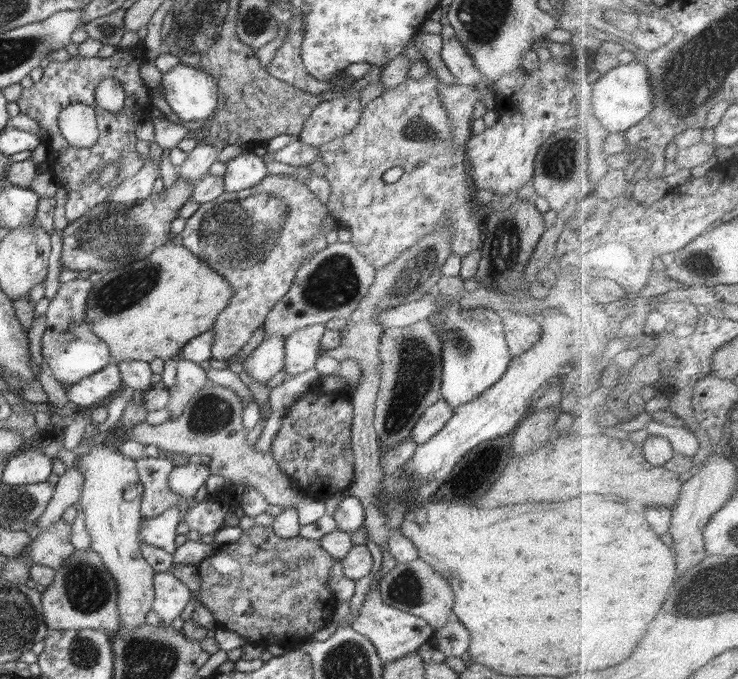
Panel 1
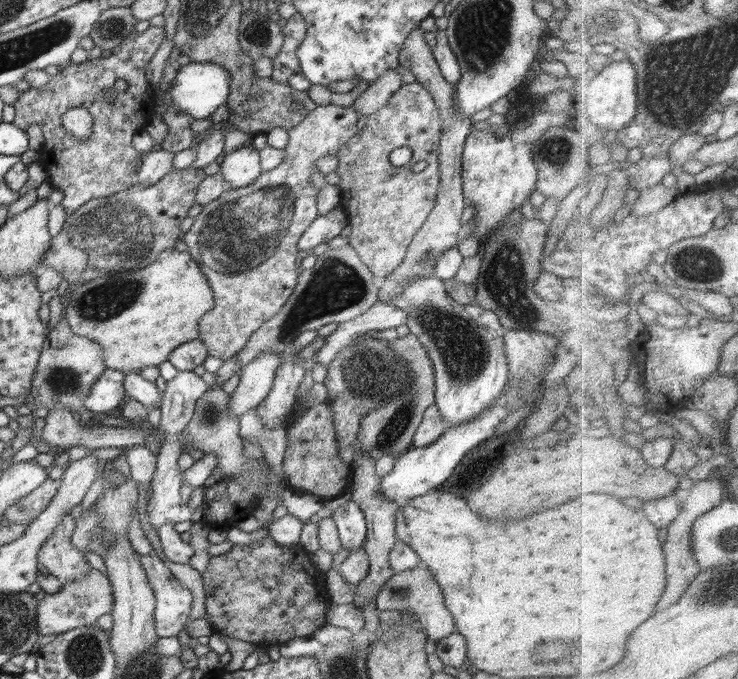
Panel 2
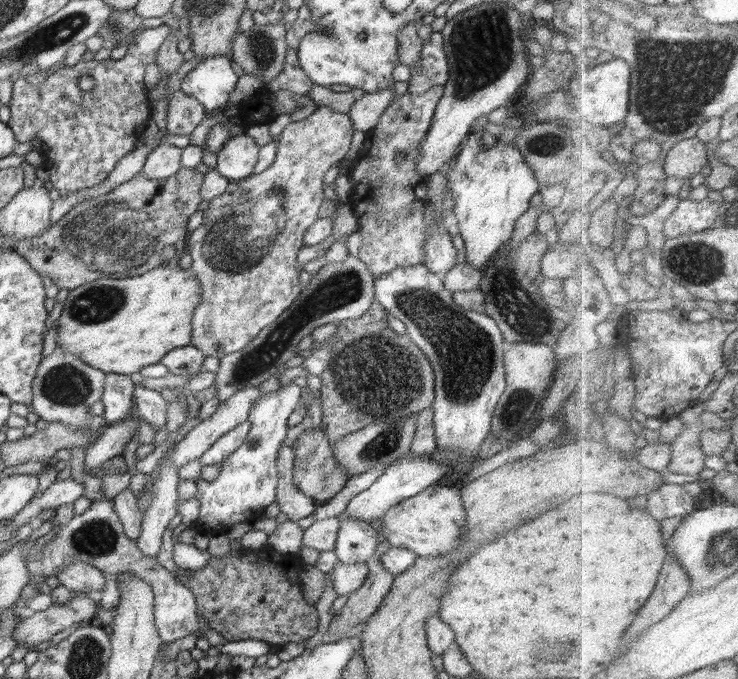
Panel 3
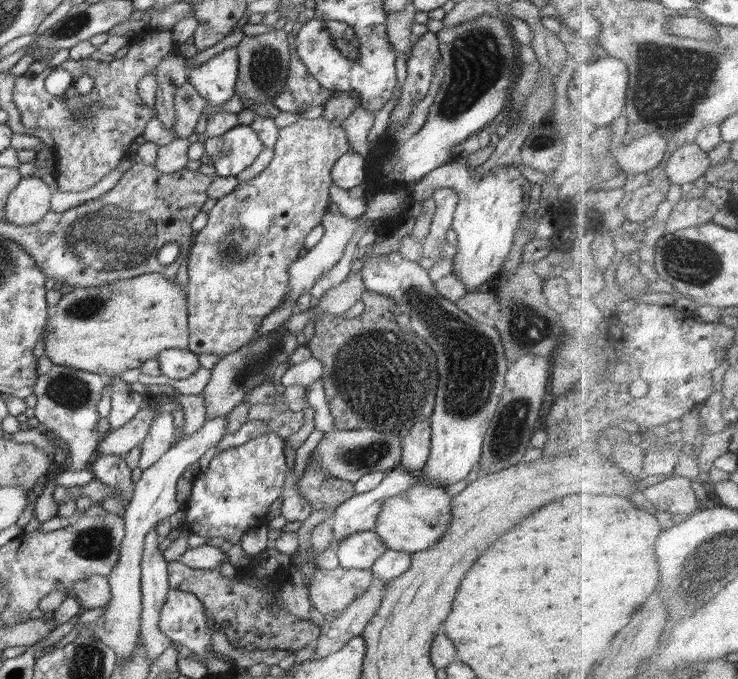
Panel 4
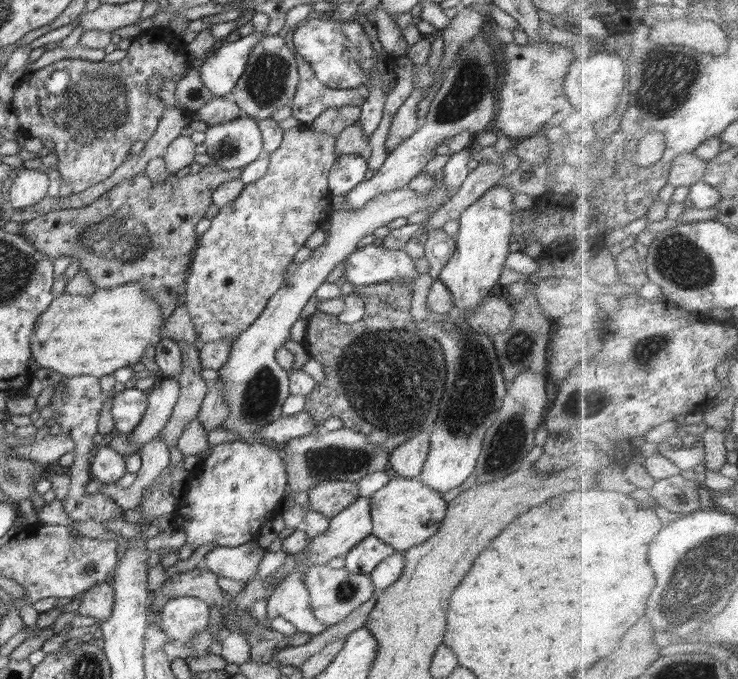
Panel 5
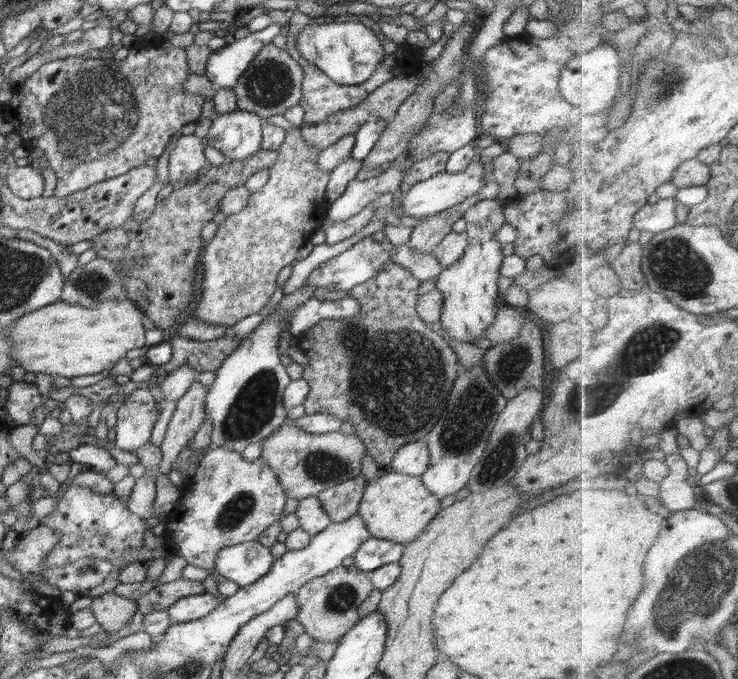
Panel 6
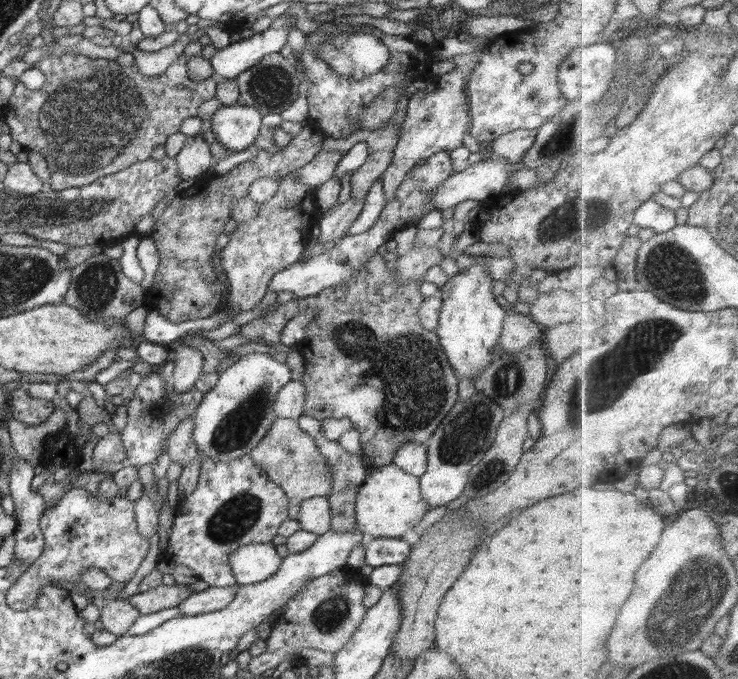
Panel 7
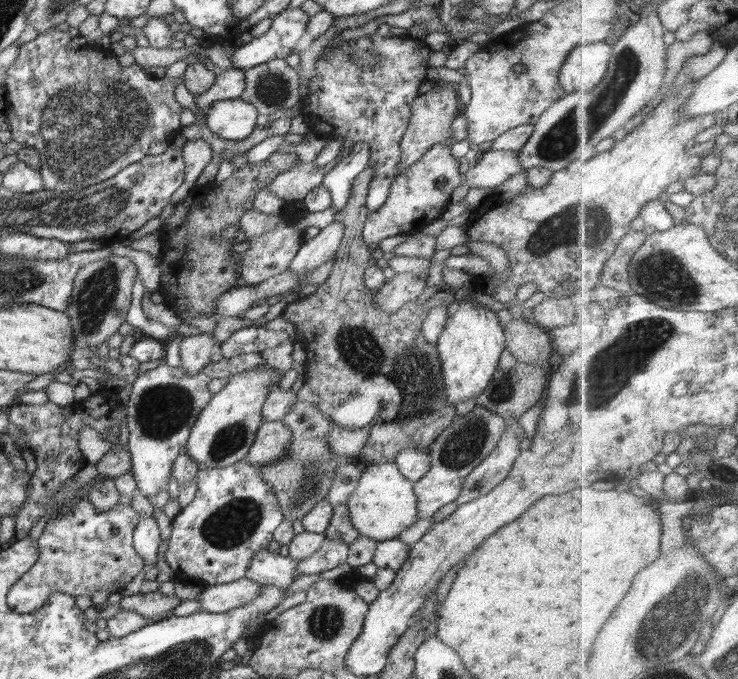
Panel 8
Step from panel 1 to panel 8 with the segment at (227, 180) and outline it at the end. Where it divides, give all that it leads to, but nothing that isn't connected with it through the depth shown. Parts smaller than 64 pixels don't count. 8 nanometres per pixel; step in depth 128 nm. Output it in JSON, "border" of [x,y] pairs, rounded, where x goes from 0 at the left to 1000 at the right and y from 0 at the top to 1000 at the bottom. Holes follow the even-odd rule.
{"border":[[[325,146],[289,150],[279,162],[279,186],[298,203],[325,206],[348,189],[350,161]]]}

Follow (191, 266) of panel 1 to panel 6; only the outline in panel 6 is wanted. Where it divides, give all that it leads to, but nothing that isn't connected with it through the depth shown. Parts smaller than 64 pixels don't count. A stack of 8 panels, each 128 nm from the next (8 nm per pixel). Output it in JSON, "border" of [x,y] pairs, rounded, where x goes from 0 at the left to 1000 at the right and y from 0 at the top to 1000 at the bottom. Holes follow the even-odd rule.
{"border":[[[153,439],[127,454],[84,442],[35,461],[11,486],[16,529],[38,549],[88,554],[92,558],[129,552],[171,527],[173,517],[196,510],[195,451],[172,439]],[[271,561],[260,564],[260,571],[240,591],[238,601],[228,623],[222,649],[217,654],[222,677],[217,683],[217,698],[230,694],[241,670],[262,649],[279,613],[279,583],[282,571]]]}

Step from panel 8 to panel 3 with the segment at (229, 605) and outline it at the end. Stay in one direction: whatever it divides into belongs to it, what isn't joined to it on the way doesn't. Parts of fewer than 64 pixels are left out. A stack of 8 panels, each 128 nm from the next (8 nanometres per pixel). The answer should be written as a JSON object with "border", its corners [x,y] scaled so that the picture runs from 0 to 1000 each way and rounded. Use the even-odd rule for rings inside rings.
{"border":[[[146,733],[127,736],[114,756],[100,758],[100,763],[85,772],[76,789],[57,807],[43,798],[34,819],[39,856],[30,867],[28,879],[35,885],[46,881],[53,873],[50,860],[60,857],[64,848],[79,848],[79,844],[99,825],[117,828],[140,844],[154,848],[163,842],[179,842],[190,848],[192,856],[203,860],[210,875],[207,890],[210,923],[221,946],[241,943],[259,934],[275,937],[263,873],[244,857],[243,850],[222,838],[213,828],[211,820],[205,822],[205,819],[191,816],[183,795],[171,789],[167,772],[157,757],[152,738]]]}

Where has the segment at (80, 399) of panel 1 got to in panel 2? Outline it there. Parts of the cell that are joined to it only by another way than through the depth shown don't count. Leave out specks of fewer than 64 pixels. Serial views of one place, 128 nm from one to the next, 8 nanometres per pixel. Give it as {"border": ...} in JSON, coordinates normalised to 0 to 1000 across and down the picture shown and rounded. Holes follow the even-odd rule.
{"border":[[[144,542],[136,558],[125,567],[125,576],[119,576],[122,582],[111,588],[114,602],[130,613],[160,608],[173,588],[167,564],[168,549]]]}

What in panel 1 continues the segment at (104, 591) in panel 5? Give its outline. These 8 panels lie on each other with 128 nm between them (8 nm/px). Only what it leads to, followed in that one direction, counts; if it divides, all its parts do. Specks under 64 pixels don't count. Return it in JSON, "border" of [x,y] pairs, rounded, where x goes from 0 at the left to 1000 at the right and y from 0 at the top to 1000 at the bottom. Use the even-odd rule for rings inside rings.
{"border":[[[87,764],[69,772],[62,781],[56,781],[41,797],[39,811],[45,828],[79,839],[100,816],[96,784],[96,773]]]}

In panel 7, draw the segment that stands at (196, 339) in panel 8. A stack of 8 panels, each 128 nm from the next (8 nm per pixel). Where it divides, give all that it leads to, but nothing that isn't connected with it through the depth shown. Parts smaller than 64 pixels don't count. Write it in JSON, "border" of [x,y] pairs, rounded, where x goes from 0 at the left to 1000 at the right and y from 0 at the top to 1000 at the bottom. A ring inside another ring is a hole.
{"border":[[[244,510],[236,514],[238,526],[236,527],[236,545],[228,563],[238,577],[252,577],[264,570],[268,557],[274,554],[276,541],[276,524],[268,518],[263,510]]]}

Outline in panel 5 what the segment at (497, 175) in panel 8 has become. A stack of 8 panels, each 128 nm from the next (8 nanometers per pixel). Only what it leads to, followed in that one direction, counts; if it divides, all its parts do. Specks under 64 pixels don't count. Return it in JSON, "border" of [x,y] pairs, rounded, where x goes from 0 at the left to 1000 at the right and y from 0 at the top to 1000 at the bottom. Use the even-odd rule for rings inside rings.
{"border":[[[591,252],[587,259],[591,271],[581,284],[565,284],[550,274],[542,280],[514,286],[485,309],[451,309],[443,324],[442,334],[446,340],[442,342],[443,351],[436,362],[425,367],[419,381],[411,387],[396,386],[389,392],[386,409],[393,412],[393,417],[379,423],[377,430],[366,437],[360,454],[344,477],[317,499],[309,533],[294,546],[297,557],[306,567],[304,585],[312,602],[299,627],[322,639],[327,645],[322,652],[335,652],[346,642],[348,633],[385,611],[382,596],[393,585],[390,548],[374,533],[374,518],[394,501],[394,483],[408,468],[412,452],[425,436],[428,426],[439,418],[447,399],[482,368],[485,356],[493,348],[505,345],[511,336],[583,303],[598,303],[611,293],[600,252]]]}

